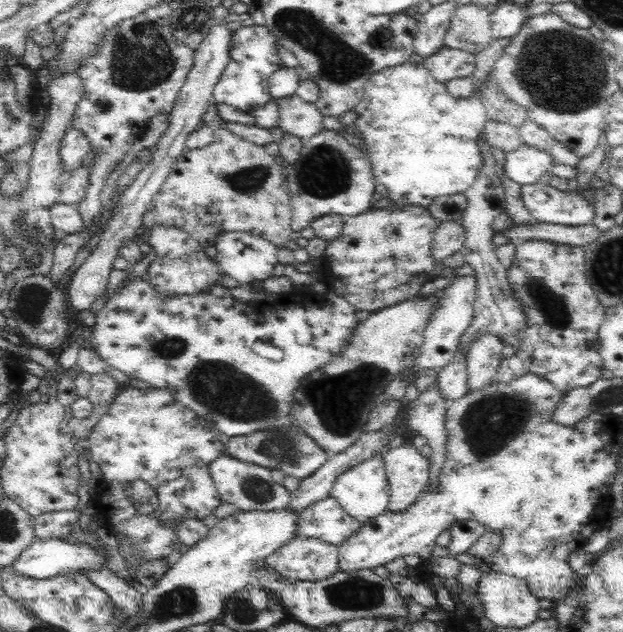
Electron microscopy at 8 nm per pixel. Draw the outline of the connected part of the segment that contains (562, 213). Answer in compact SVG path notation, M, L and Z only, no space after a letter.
M539 182L521 186L519 191L523 207L537 222L581 226L593 218L593 204L585 202L581 194L571 196Z

